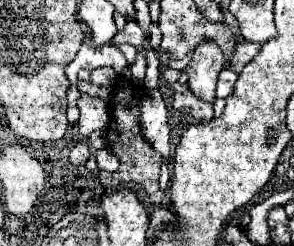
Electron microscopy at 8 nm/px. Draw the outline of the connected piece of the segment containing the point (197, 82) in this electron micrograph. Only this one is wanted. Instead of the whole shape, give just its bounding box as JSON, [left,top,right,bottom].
[186,42,224,102]

